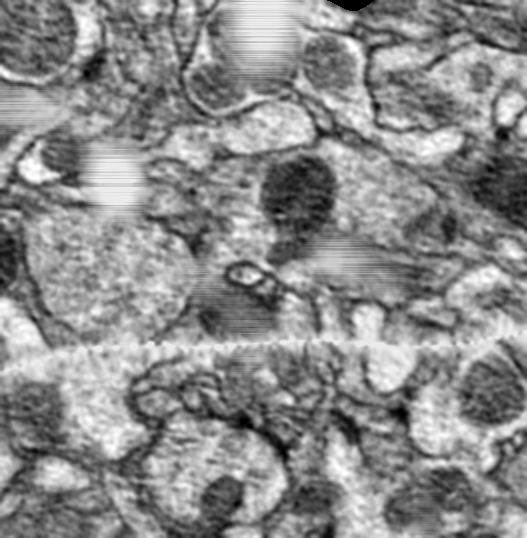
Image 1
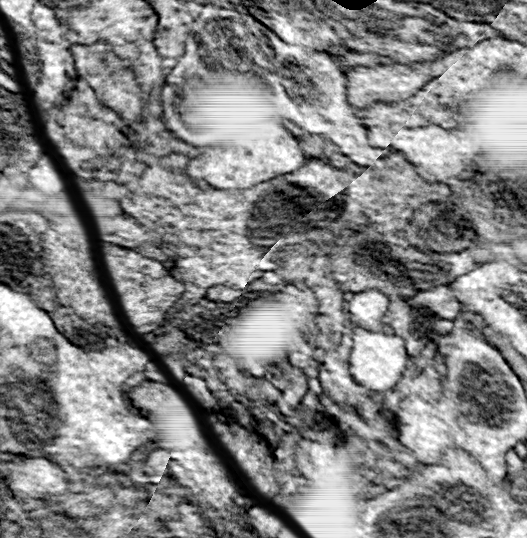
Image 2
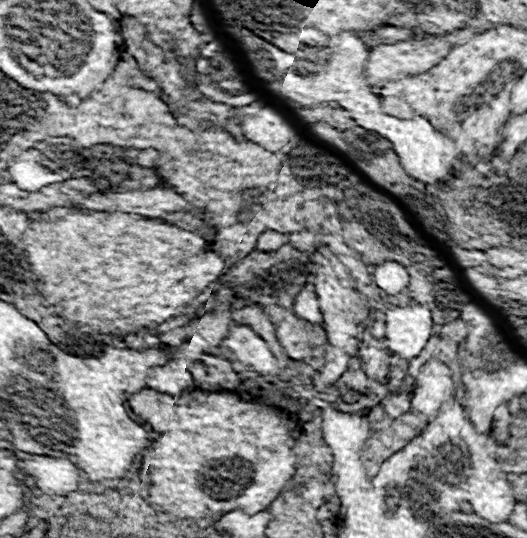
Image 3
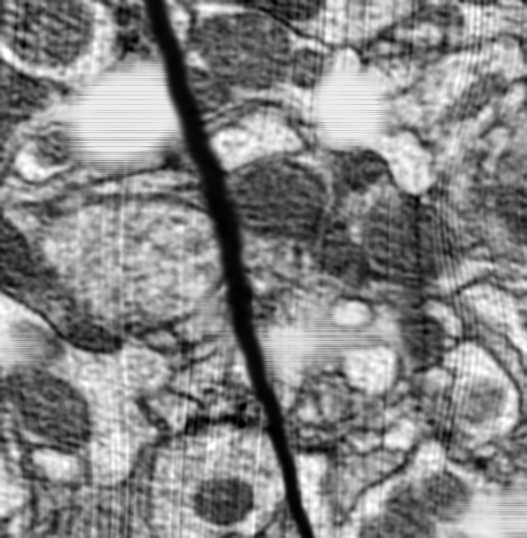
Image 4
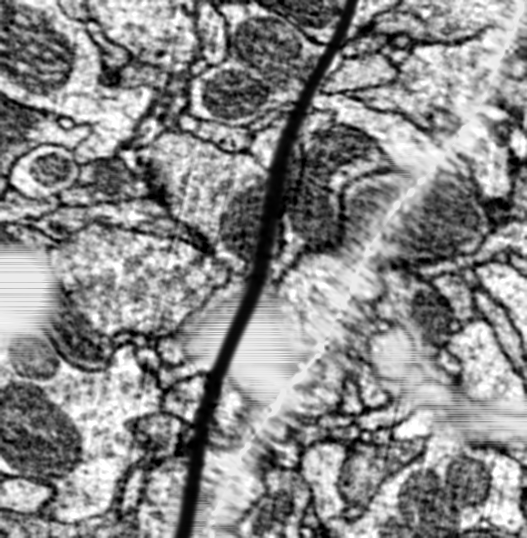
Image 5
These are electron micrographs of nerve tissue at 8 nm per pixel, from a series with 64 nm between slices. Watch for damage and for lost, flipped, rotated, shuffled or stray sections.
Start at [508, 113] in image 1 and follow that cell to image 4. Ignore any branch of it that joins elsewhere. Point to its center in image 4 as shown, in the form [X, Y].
[512, 99]

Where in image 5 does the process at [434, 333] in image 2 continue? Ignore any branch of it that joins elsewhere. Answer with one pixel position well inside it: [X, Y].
[418, 307]

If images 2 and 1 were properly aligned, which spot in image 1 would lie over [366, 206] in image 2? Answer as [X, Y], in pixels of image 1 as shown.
[353, 206]

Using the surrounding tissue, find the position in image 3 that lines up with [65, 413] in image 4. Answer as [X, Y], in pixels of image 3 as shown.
[56, 421]

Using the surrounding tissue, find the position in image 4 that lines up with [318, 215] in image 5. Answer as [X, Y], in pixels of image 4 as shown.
[336, 244]

